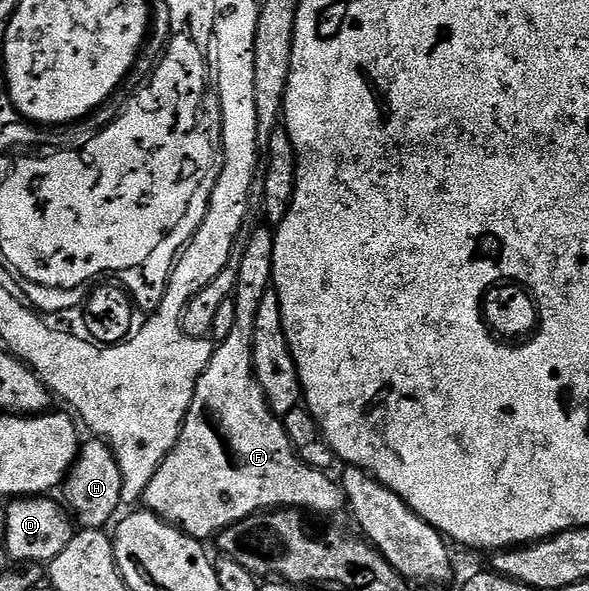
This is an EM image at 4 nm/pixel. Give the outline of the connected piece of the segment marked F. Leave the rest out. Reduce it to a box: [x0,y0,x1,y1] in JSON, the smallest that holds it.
[145,229,344,538]

